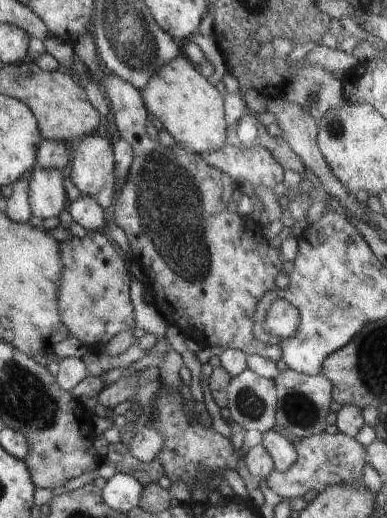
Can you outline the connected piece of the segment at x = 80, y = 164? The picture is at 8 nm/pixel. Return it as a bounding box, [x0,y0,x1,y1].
[66,134,118,210]

